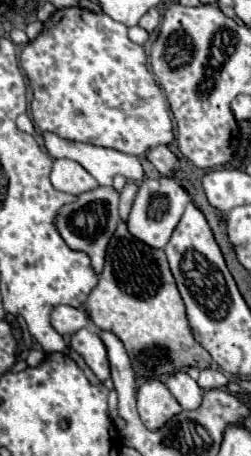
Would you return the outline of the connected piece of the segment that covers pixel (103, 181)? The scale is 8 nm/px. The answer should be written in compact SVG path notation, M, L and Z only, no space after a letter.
M43 133L45 147L53 159L73 159L79 165L83 165L97 181L99 185L111 185L115 175L123 175L127 179L141 179L143 169L139 165L139 159L115 149L95 147L89 143L77 143L63 139L55 133Z

